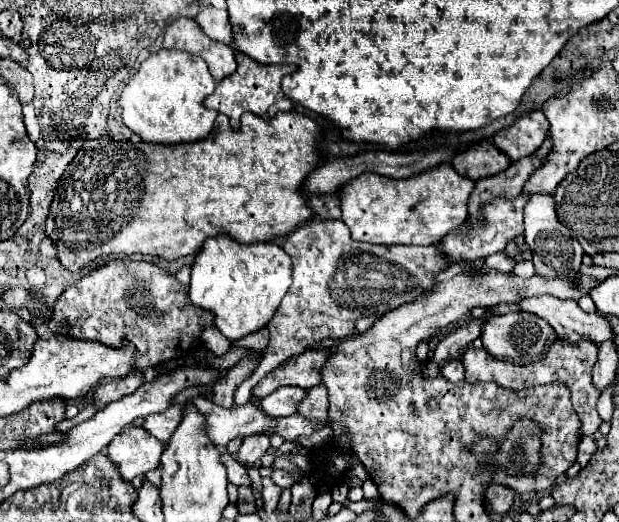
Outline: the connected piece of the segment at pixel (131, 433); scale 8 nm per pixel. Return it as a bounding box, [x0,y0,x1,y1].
[109,425,165,481]

